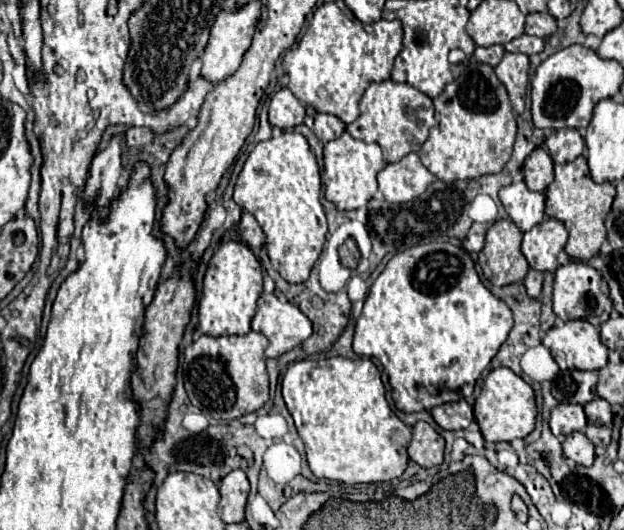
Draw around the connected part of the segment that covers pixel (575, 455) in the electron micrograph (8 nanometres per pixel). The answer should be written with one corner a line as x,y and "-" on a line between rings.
583,432
569,434
563,442
563,456
581,464
581,466
591,466
593,464
593,460
595,460
593,450
595,450
593,442

